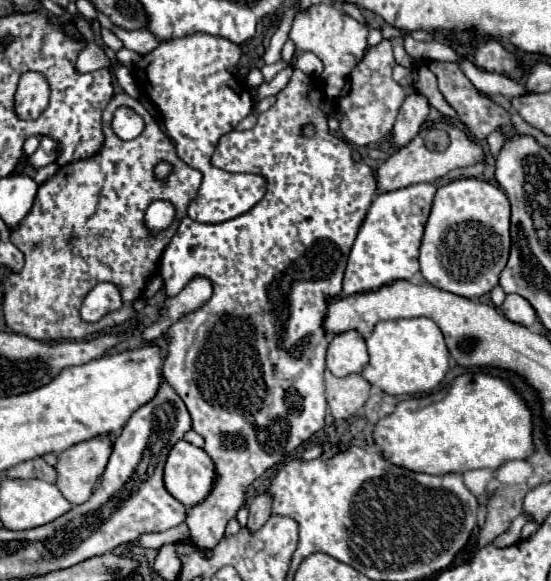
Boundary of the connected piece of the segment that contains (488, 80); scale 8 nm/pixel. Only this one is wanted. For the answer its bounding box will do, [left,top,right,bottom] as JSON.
[460,60,526,98]

